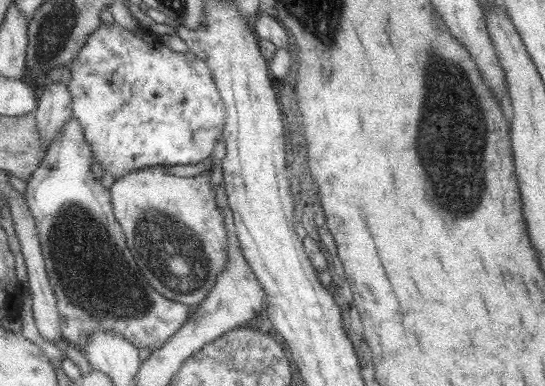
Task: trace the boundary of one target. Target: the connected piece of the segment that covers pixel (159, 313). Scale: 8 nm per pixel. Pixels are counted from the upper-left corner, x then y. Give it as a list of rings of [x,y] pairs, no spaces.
[[[73,117],[70,122],[64,126],[64,129],[60,132],[60,136],[54,140],[54,144],[48,149],[48,155],[46,155],[44,163],[42,163],[40,169],[36,170],[33,177],[27,182],[26,195],[28,206],[32,211],[32,215],[36,218],[44,258],[46,265],[48,265],[47,271],[50,273],[50,281],[56,297],[59,299],[58,307],[65,339],[84,351],[89,344],[89,335],[93,335],[93,331],[101,331],[101,329],[103,329],[104,331],[113,331],[114,333],[121,335],[124,339],[127,339],[130,343],[134,343],[140,348],[148,348],[151,353],[154,353],[171,341],[171,339],[182,329],[182,326],[188,321],[188,318],[190,317],[190,312],[188,311],[189,305],[173,299],[168,299],[168,296],[162,295],[162,293],[150,283],[150,280],[144,277],[142,271],[140,271],[140,267],[138,263],[136,263],[136,259],[134,259],[130,247],[128,247],[127,235],[125,234],[124,228],[119,222],[119,219],[115,216],[111,190],[106,189],[106,187],[102,185],[100,178],[96,178],[96,175],[94,175],[96,159],[94,159],[94,154],[92,153],[92,146],[90,146],[90,143],[88,143],[86,139],[82,123]]]

